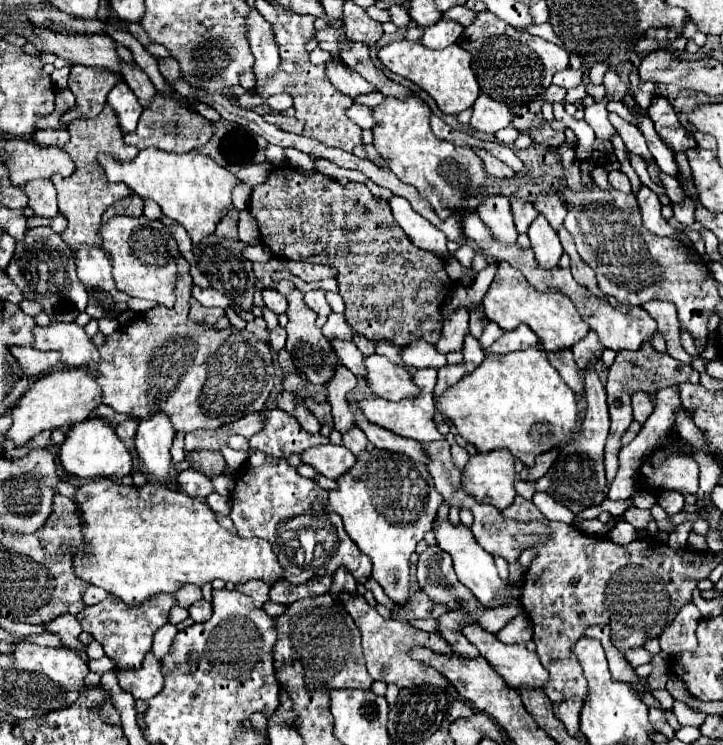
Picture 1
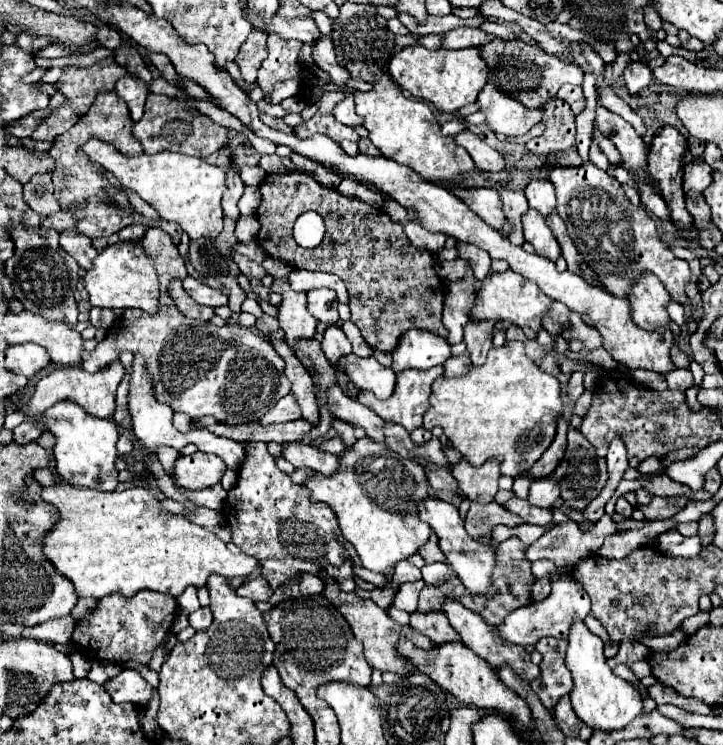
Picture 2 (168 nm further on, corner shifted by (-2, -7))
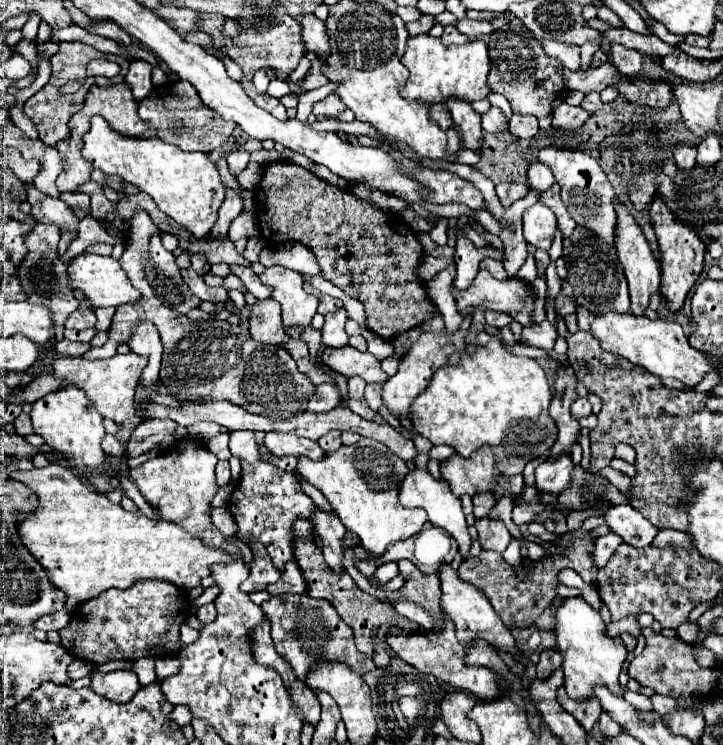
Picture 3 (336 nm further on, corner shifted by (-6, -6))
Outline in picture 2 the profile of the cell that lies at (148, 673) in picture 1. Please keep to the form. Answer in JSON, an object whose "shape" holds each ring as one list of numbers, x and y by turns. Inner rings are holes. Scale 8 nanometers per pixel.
{"shape":[[123,669,117,677,105,683,105,689,115,703,135,703,139,707,147,707,155,693,137,669]]}

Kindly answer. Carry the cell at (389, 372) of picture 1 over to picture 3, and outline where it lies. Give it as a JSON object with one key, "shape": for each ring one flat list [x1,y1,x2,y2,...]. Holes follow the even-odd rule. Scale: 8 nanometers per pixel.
{"shape":[[351,346,323,348,321,360,323,360,323,364,327,364,331,370,343,374,345,378,361,376,369,384,371,382,383,384,387,380,387,374,381,370,381,362,373,354,359,352]]}

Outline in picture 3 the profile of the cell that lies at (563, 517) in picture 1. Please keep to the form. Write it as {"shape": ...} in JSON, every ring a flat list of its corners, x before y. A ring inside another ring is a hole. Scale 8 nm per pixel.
{"shape":[[563,452,559,454,555,460,545,460,543,464,537,466,535,476,537,476,537,488,541,492,555,492,561,494,571,478,571,470,573,470,573,462,571,462,571,454]]}

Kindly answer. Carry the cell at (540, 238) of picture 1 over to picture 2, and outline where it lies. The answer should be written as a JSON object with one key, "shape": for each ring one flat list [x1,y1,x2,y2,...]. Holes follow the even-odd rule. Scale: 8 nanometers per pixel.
{"shape":[[529,209,523,215,523,231,525,231,525,241,529,241,535,247,535,253,539,257,545,257,549,261,557,261,561,257,559,243,555,241,547,221,535,213,535,209]]}

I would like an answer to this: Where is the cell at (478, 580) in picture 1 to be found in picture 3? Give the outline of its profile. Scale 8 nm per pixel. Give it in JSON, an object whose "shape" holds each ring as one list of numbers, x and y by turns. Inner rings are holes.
{"shape":[[415,464,409,466,409,472,405,474,405,478,399,482,399,502,405,508,423,508,429,516,429,522,433,526,439,526,443,530,447,530,459,544,459,552,469,558,469,546,471,546,471,536,467,532,467,524,465,524,465,514,461,510,461,500,451,492,451,486,445,480,437,480,429,474,427,468,417,468]]}

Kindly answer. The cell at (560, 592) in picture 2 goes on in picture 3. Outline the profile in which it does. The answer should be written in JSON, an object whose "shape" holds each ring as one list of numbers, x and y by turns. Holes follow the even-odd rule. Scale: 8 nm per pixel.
{"shape":[[555,598,555,600,549,604,549,608,539,616,539,620,535,622,535,626,537,626,539,630,553,630,553,626,555,626,555,608,559,606,559,602,561,602,561,598]]}

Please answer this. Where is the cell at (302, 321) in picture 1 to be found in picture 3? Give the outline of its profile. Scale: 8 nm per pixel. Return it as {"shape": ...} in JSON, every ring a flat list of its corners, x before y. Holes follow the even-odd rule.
{"shape":[[271,266,265,268,259,278,265,286,273,288,271,298,281,304,285,326,299,324,305,328,311,324,319,300,303,290,303,276,299,272,283,266]]}

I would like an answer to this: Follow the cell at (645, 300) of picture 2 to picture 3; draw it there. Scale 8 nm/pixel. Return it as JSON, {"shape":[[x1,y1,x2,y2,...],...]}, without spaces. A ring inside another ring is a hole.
{"shape":[[621,198,615,200,615,212,617,212,617,224,615,224,615,246,619,252,619,260,623,264,627,282,629,282,629,296,631,300,631,312,641,314,647,310,649,306,649,298,651,294,659,292,659,284,661,284,661,270,659,270,659,262,653,254,653,250,649,248,649,242,641,230,641,226,635,222,635,218,629,214,627,206,623,204]]}

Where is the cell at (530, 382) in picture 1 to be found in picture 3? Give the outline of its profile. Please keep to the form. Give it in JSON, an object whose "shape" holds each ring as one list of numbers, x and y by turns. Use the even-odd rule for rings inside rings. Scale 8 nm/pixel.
{"shape":[[479,332,477,348,473,350,473,354,451,354,449,362,433,374,429,386,415,398,415,402,411,404,411,424,415,434,431,440,435,446,451,446,463,458,469,458,469,454,481,446,489,446,501,472,521,474,529,460,543,456,557,440,557,426,549,416,551,398,553,394,547,376,533,358,513,356,499,340,491,338,485,332]]}

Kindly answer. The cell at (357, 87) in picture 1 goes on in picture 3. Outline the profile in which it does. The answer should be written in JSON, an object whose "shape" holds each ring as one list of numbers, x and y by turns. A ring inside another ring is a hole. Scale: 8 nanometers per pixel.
{"shape":[[301,14,299,24,301,24,301,40,305,44,305,50,313,50,319,58,327,56,329,46,327,46,325,22,319,20,315,14]]}

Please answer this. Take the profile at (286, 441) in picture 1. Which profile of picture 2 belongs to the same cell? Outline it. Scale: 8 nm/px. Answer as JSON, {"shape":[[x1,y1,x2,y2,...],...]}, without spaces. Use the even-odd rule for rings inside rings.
{"shape":[[333,437,333,439,327,439,327,441,323,441,321,445,317,445,321,451,329,451,329,453,343,453,343,441,341,441,341,437]]}

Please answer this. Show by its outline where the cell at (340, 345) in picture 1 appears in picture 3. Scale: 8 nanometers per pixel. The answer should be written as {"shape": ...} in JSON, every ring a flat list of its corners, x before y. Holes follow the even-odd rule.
{"shape":[[339,308,333,314,327,314,325,316,325,324,321,328,321,334,323,334,321,342,325,346,333,346,333,348,345,346,347,340,349,340,349,334,345,332,345,322,347,320,349,320,349,316,347,316,345,308]]}

